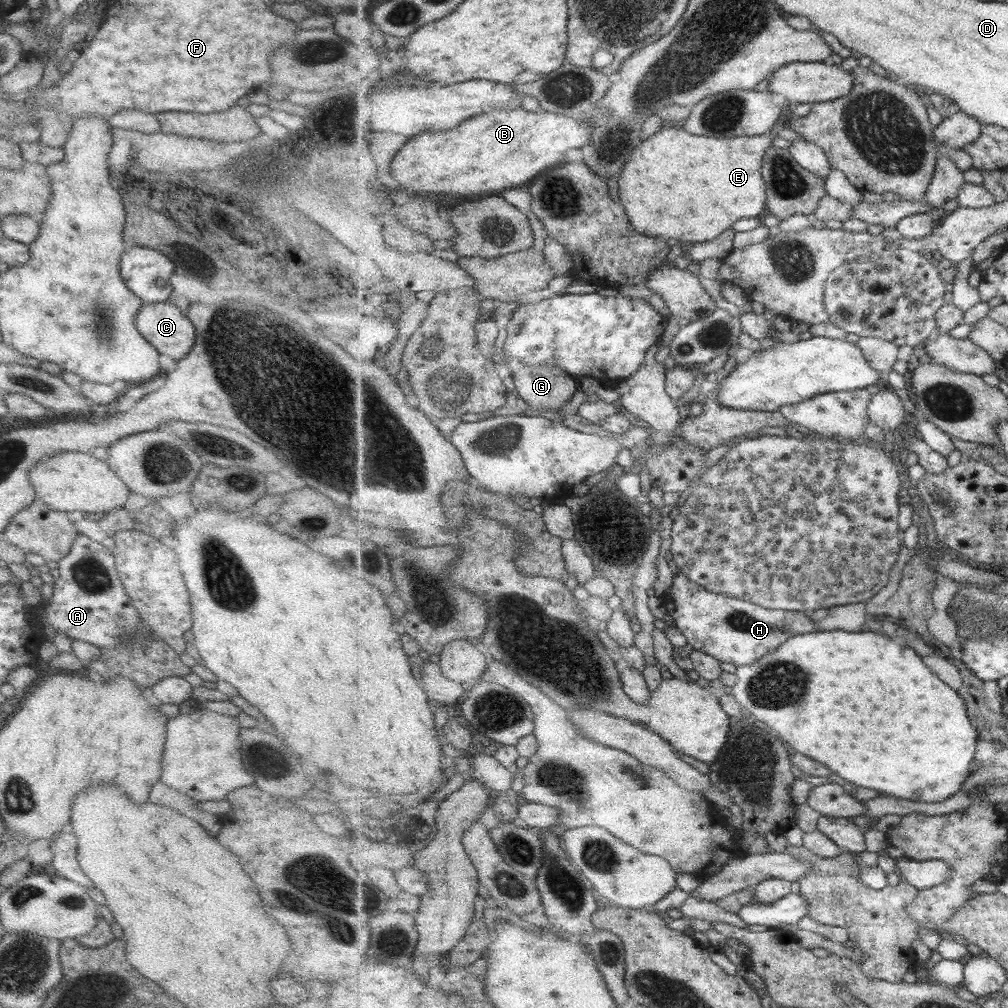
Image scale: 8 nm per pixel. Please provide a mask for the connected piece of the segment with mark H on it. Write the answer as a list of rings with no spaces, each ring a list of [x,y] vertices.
[[[682,572],[673,581],[672,587],[661,599],[662,606],[674,619],[676,627],[693,649],[706,652],[735,667],[753,664],[781,647],[789,638],[817,630],[808,612],[763,608],[763,605],[738,597],[709,592]]]

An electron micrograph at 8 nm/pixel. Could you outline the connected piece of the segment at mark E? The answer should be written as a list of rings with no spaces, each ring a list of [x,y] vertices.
[[[665,124],[662,127],[661,132],[655,136],[651,136],[649,140],[645,140],[641,144],[641,148],[637,148],[629,160],[629,164],[625,166],[623,170],[623,176],[621,176],[621,200],[623,200],[623,206],[627,208],[627,214],[629,214],[631,224],[634,225],[635,230],[644,234],[645,236],[669,236],[669,239],[677,239],[680,242],[691,243],[704,243],[712,241],[721,236],[726,230],[733,229],[733,226],[737,221],[743,218],[756,218],[762,217],[767,211],[768,206],[768,194],[766,187],[766,180],[762,175],[762,166],[766,159],[766,153],[772,146],[772,140],[775,138],[777,129],[773,130],[773,135],[769,133],[761,136],[734,136],[731,138],[707,138],[707,136],[693,136],[689,132],[685,132],[685,128],[682,125],[677,124]]]

